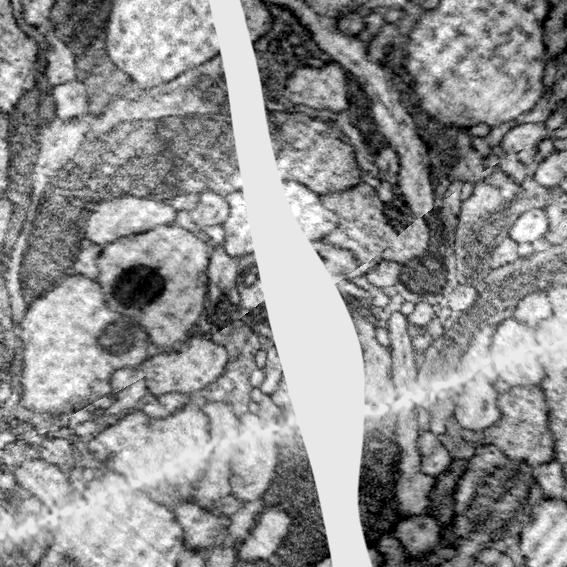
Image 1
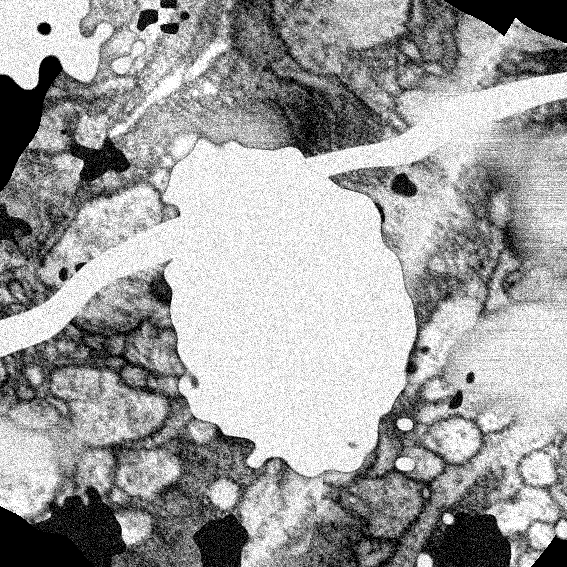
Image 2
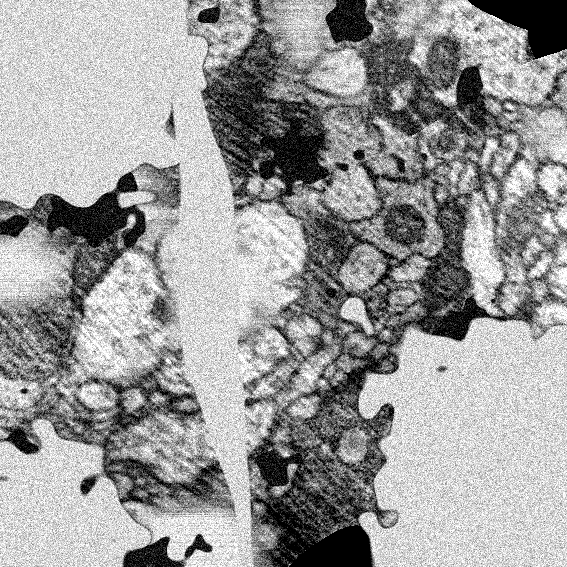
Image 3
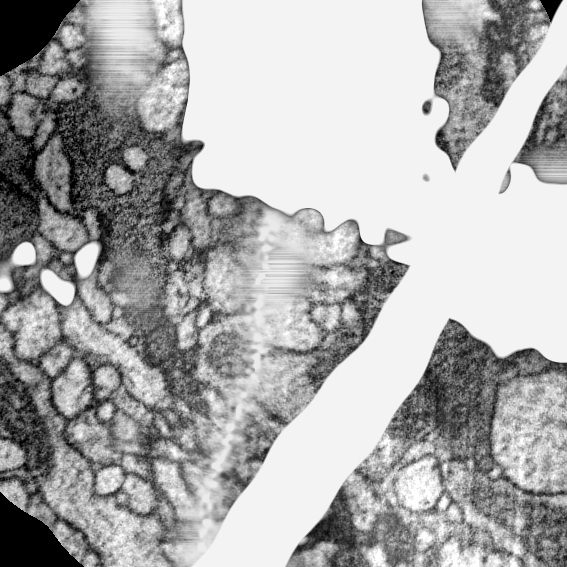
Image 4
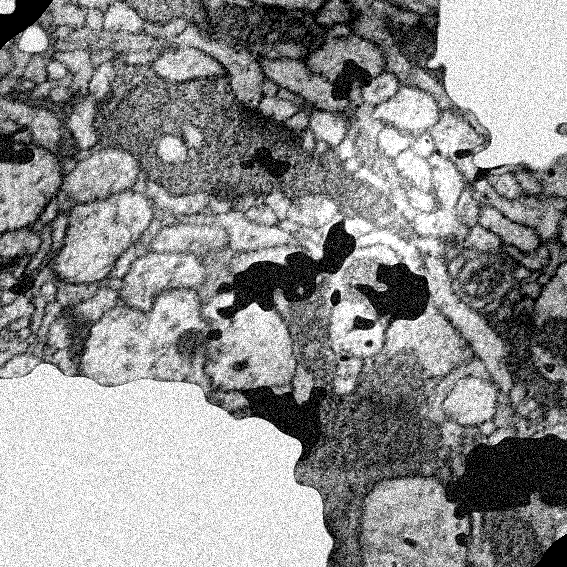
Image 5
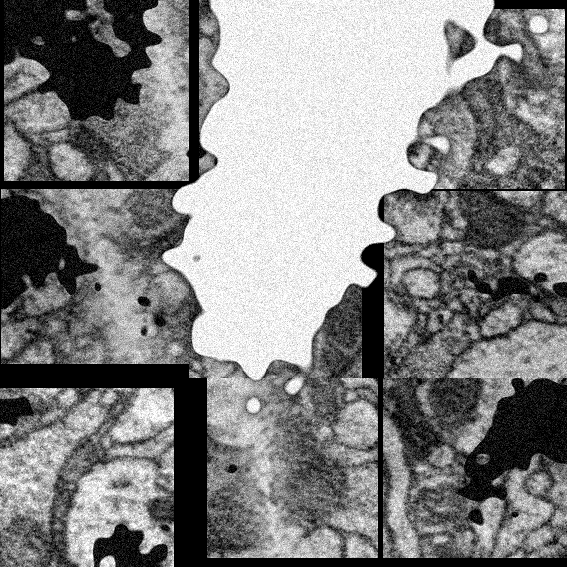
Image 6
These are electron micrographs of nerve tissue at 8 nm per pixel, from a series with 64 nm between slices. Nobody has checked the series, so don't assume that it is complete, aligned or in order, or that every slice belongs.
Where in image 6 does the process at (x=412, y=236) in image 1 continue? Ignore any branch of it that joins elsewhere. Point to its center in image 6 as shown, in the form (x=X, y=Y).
(x=161, y=206)

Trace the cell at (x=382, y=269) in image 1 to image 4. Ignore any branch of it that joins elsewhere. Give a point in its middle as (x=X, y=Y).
(x=185, y=334)

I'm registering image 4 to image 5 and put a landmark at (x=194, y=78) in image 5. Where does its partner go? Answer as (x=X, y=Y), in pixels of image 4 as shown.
(x=67, y=180)

